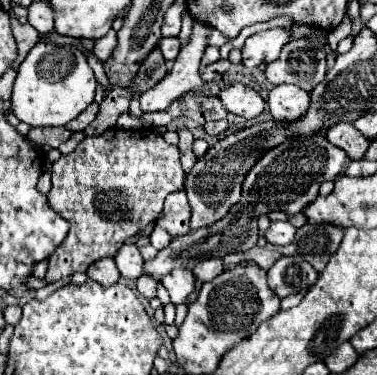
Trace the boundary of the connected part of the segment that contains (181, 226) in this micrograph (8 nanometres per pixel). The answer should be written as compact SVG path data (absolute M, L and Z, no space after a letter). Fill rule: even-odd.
M181 189L175 191L173 195L167 195L165 209L157 219L157 225L161 225L171 235L171 239L177 239L189 231L189 217L191 209L187 203L187 195L185 189Z

